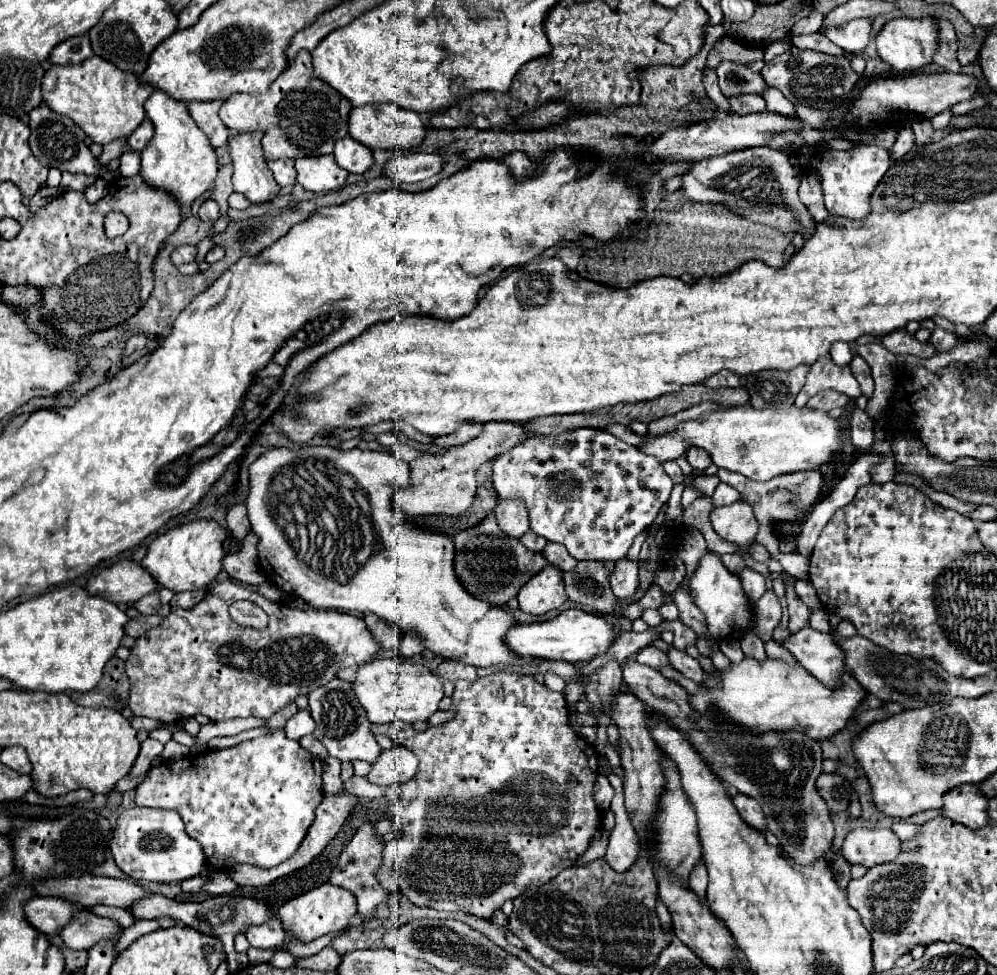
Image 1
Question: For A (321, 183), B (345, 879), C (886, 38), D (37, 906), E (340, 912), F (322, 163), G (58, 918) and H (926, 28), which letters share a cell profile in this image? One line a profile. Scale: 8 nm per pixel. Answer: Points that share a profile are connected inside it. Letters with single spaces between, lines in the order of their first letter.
A F
B
C H
D G
E

